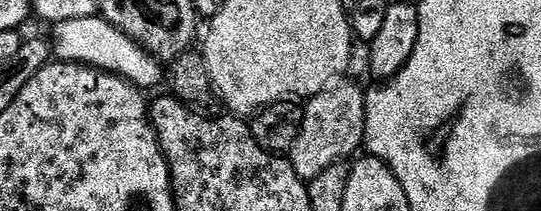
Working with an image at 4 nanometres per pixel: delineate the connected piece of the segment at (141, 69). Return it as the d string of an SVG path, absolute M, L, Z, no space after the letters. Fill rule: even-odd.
M102 16L57 22L54 23L53 30L53 54L58 61L91 66L94 70L103 70L106 74L125 78L140 88L160 85L164 81L165 70L159 59L147 50L142 50L132 38L113 28L113 24L109 24Z

